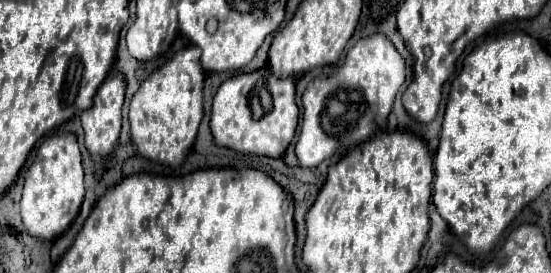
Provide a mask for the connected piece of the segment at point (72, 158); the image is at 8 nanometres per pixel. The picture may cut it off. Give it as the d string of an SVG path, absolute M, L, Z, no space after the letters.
M64 133L46 137L38 149L38 159L42 161L42 169L28 169L26 173L20 215L26 231L32 237L52 241L70 227L84 201L84 169L76 135Z

